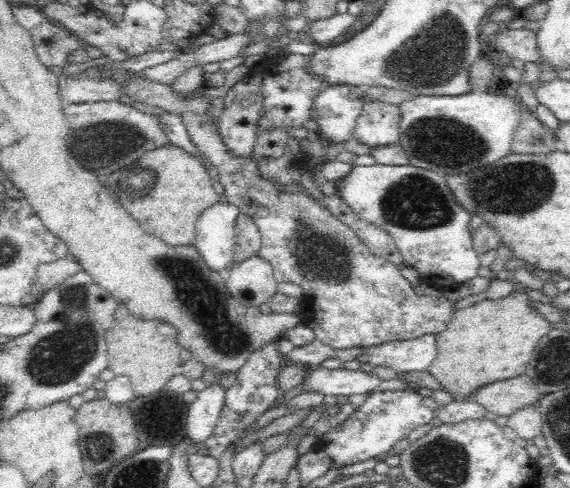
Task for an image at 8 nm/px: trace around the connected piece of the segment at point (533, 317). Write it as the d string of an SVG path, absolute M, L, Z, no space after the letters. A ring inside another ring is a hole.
M513 290L507 296L496 300L484 299L452 314L447 328L436 336L437 356L429 373L441 383L445 392L455 397L455 401L467 401L475 390L491 382L516 378L526 372L537 343L552 329L552 322L533 308L532 302L525 290Z

